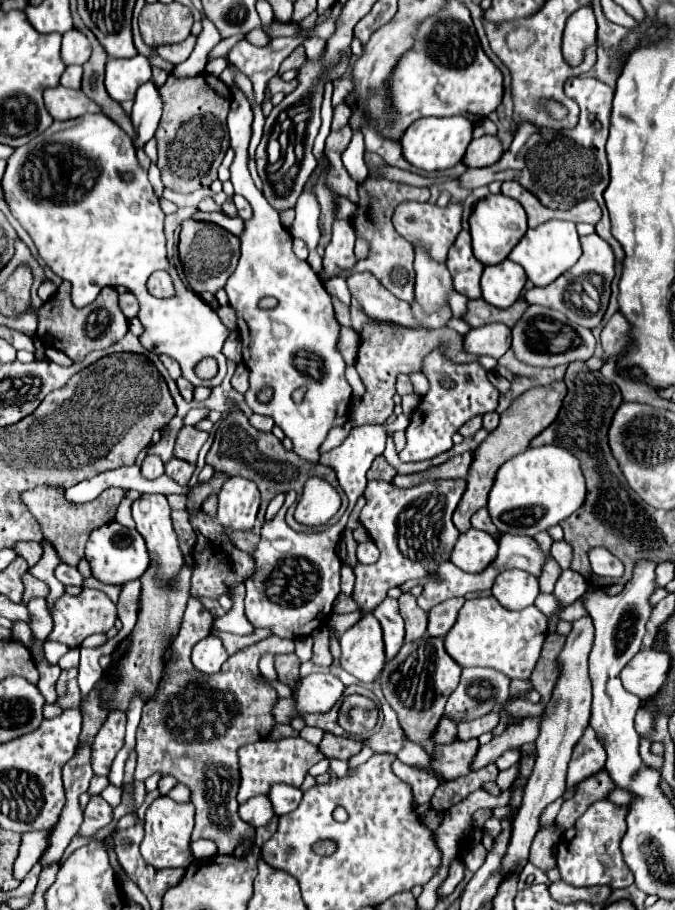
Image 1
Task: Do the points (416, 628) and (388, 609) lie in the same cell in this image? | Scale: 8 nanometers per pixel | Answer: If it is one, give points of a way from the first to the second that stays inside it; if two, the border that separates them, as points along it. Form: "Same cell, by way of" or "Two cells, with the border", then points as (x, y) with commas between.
Two cells, with the border (398, 599), (400, 615), (402, 616), (402, 619), (405, 621), (405, 642)

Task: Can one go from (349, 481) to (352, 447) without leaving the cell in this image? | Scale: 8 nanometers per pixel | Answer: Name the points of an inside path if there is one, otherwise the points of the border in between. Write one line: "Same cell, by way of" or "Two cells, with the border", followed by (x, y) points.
Same cell, by way of (358, 465)

